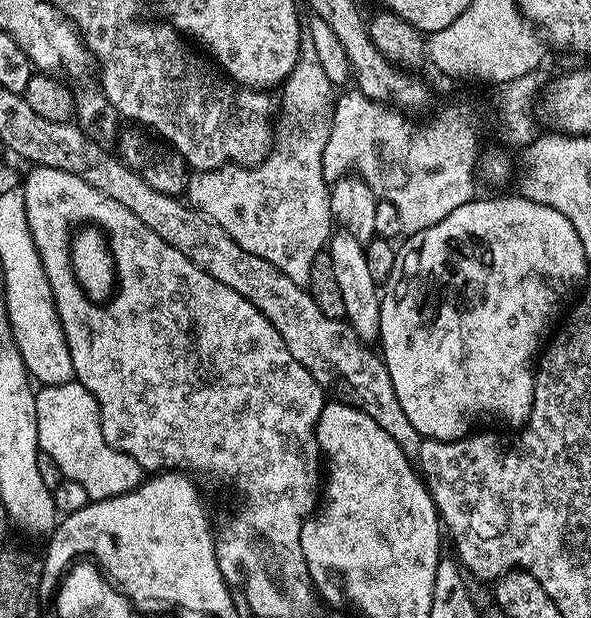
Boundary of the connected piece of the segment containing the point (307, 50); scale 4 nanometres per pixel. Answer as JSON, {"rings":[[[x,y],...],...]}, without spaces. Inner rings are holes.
{"rings":[[[303,43],[302,51],[298,58],[298,64],[295,66],[292,74],[281,85],[282,92],[282,108],[280,104],[280,116],[282,112],[282,121],[276,124],[276,139],[272,145],[272,151],[266,159],[253,166],[243,166],[241,164],[225,164],[222,168],[217,168],[211,172],[199,172],[191,175],[188,180],[188,197],[189,203],[198,211],[203,212],[205,216],[217,222],[228,235],[238,243],[248,254],[256,254],[256,258],[264,258],[264,262],[272,262],[272,266],[276,266],[284,274],[288,274],[288,278],[292,278],[292,282],[306,286],[310,283],[310,275],[312,274],[312,258],[316,258],[318,252],[323,251],[327,247],[328,241],[332,235],[332,217],[330,215],[330,189],[326,171],[322,168],[322,159],[324,158],[324,146],[326,139],[330,137],[330,126],[334,118],[334,102],[336,99],[336,85],[328,80],[324,74],[323,67],[317,61],[316,50],[309,43]]]}

